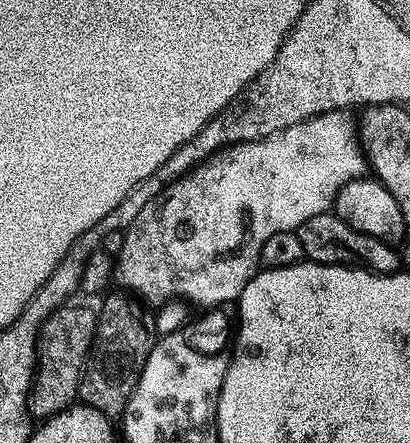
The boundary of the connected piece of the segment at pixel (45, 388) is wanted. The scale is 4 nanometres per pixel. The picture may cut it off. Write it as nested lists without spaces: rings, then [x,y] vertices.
[[[56,308],[42,322],[35,336],[35,367],[33,380],[29,384],[29,394],[25,406],[34,421],[44,422],[59,414],[78,399],[77,388],[81,384],[81,373],[85,361],[93,347],[93,335],[97,332],[98,317],[89,308]]]

